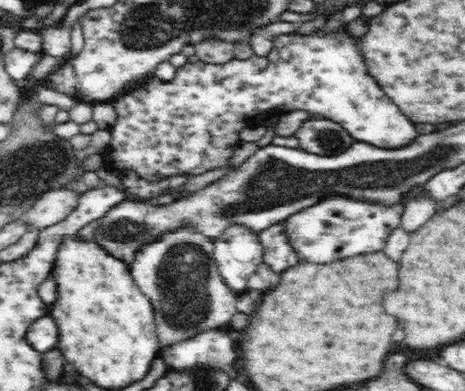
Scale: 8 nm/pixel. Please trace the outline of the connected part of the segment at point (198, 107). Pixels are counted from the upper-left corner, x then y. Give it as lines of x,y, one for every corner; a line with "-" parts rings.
345,26
330,33
318,30
306,36
296,36
295,32
269,36
274,49
267,57
254,54
246,61
233,58
223,65
206,64
199,60
176,69
175,77
170,81
162,81
156,76
146,79
140,85
142,91
132,87
132,91
126,91
111,100
116,106
118,119
110,129
110,143
102,156
104,164
120,172
134,170
138,176
152,182
176,174
182,174
188,179
225,165
241,142
238,133
246,126
260,124
270,109
308,111
318,118
340,124
355,140
374,147
400,150
410,146
418,138
415,124
369,76
362,52
357,47
359,38
352,37
346,31

